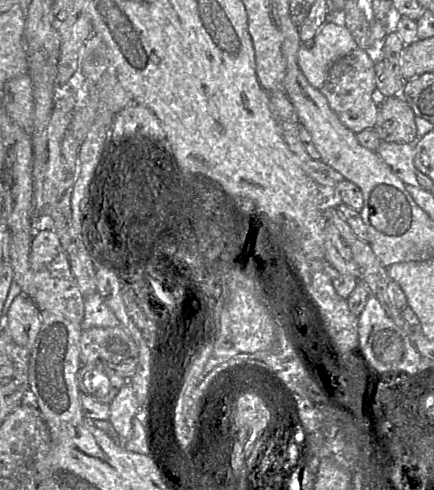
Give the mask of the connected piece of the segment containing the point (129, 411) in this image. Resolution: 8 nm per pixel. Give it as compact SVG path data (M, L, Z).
M124 385L109 406L108 421L111 422L118 436L129 439L132 434L133 418L138 412L138 400L131 385Z

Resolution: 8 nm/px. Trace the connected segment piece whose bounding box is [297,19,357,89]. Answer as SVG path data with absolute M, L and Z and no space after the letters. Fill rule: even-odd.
M328 19L312 40L302 43L297 63L307 81L320 89L333 64L355 48L356 42L343 22L340 19Z

